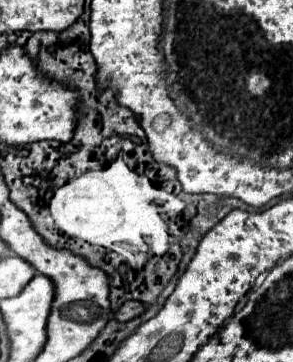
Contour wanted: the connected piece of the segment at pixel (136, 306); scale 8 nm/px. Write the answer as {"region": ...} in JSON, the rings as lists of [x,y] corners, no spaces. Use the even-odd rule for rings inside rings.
{"region":[[[127,301],[117,313],[115,313],[115,319],[125,323],[125,321],[131,321],[135,317],[139,317],[141,313],[145,311],[145,305],[141,301]]]}

